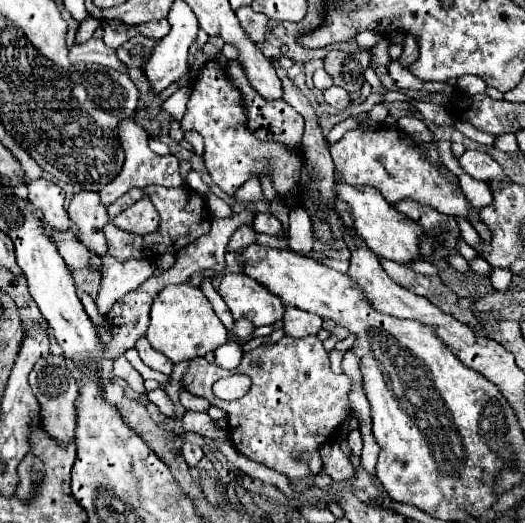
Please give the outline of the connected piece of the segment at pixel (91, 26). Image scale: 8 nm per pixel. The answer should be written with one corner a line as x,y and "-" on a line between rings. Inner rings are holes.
87,16
87,18
81,22
81,26
79,26
79,32
77,32
75,42
83,42
83,40
91,38
91,36
93,36
93,32
95,32
95,28
99,28
99,26
101,26
101,22
99,22
97,18

